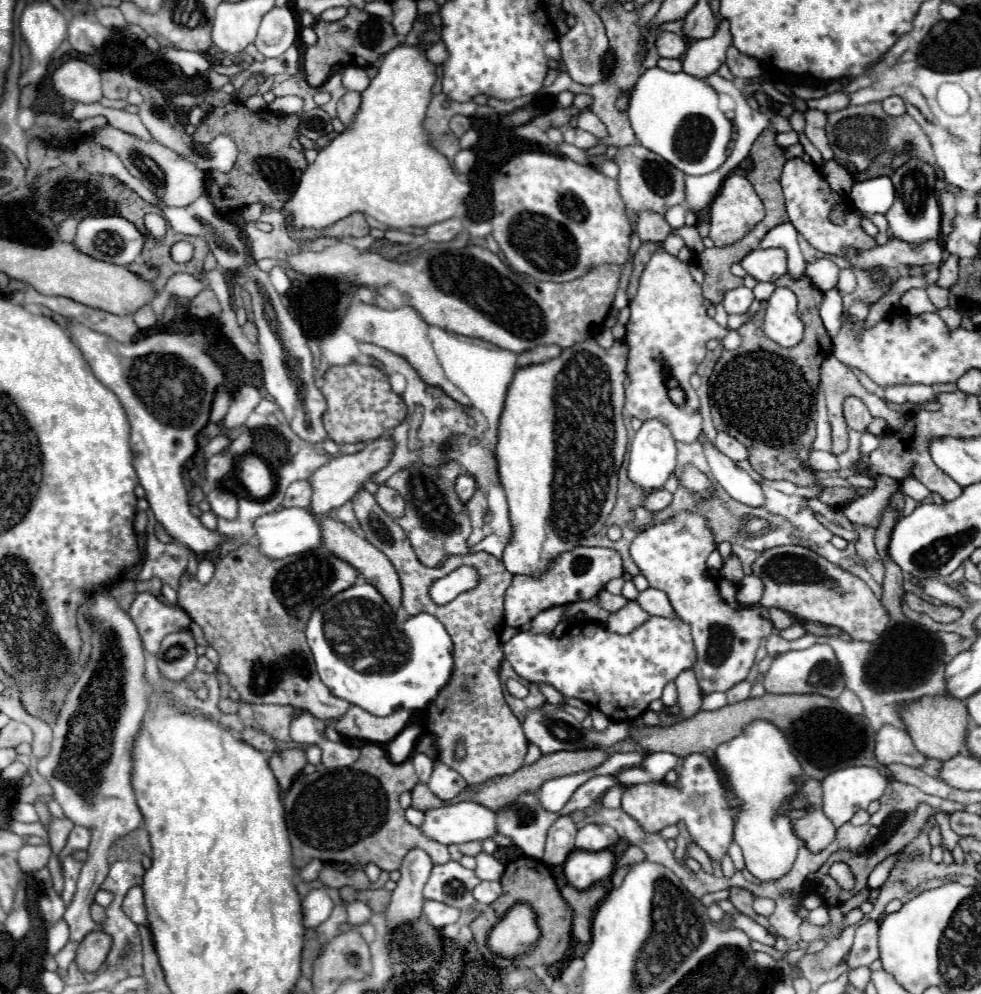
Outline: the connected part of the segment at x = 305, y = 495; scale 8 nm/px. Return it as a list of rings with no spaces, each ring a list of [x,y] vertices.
[[[296,481],[286,489],[284,495],[284,507],[308,507],[308,501],[312,501],[312,487],[308,481]]]

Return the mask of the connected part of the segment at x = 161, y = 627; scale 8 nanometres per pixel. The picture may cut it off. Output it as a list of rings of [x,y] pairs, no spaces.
[[[138,593],[130,613],[136,615],[136,627],[144,641],[144,649],[152,655],[160,651],[160,643],[168,633],[188,629],[190,617],[178,605],[164,605],[152,593]]]

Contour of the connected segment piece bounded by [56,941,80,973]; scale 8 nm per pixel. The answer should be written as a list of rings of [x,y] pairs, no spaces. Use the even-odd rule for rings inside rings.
[[[68,941],[66,947],[56,955],[56,963],[58,963],[58,971],[60,971],[60,973],[64,973],[64,971],[68,969],[68,965],[74,961],[78,945],[80,945],[78,941]]]

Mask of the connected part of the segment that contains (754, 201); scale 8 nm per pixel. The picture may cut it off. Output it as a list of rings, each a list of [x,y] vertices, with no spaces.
[[[732,173],[730,177],[726,177],[720,193],[710,205],[710,239],[714,241],[716,247],[732,245],[740,241],[744,235],[748,235],[756,227],[756,223],[760,223],[762,219],[764,219],[764,205],[760,197],[756,195],[754,187],[744,175]]]

